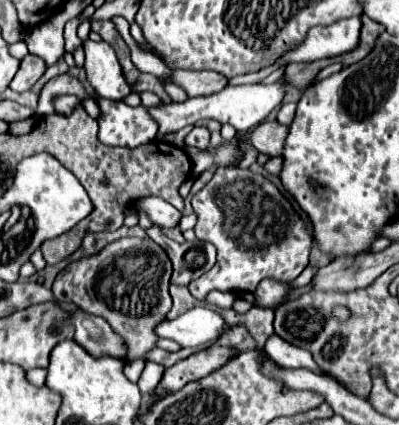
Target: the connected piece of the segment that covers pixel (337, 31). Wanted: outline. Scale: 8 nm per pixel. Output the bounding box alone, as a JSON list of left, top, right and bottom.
[276,16,362,64]

